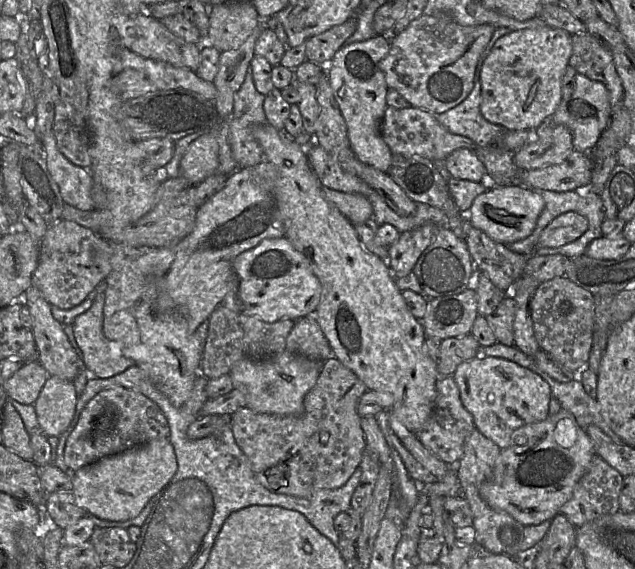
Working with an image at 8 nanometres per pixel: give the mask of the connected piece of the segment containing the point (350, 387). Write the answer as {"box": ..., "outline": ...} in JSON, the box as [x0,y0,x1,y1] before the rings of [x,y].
{"box":[231,357,371,498],"outline":[[[331,357],[323,362],[315,386],[306,394],[302,414],[256,413],[248,407],[235,411],[231,415],[231,429],[237,445],[250,461],[256,480],[269,489],[265,471],[285,464],[287,486],[273,492],[309,498],[318,490],[345,485],[360,466],[366,449],[357,405],[367,391],[371,390],[352,370]]]}

